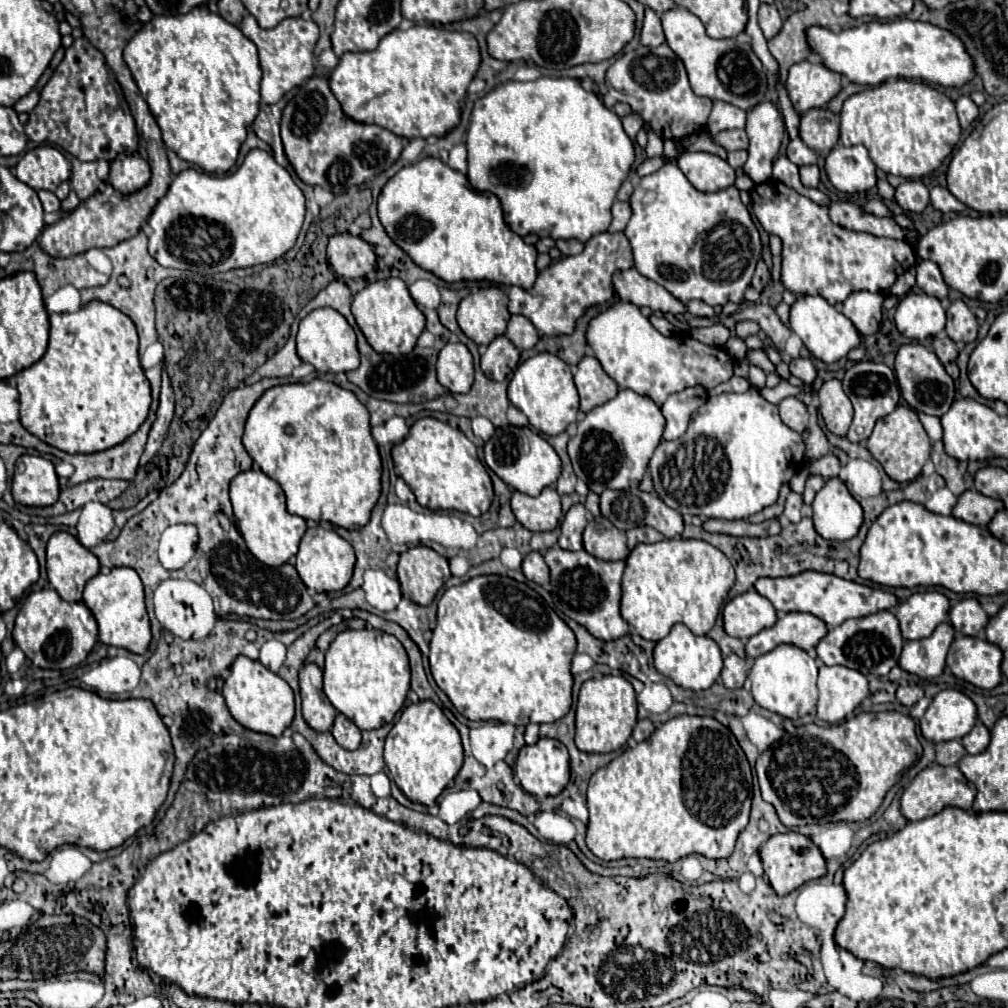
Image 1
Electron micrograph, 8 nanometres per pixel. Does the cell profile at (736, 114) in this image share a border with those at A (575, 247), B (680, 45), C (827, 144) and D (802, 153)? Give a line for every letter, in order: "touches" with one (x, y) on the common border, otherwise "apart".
A: apart
B: touches (730, 103)
C: apart
D: apart

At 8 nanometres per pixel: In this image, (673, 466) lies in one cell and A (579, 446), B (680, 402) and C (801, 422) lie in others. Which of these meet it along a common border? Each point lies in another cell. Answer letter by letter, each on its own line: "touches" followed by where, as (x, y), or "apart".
A: touches (653, 454)
B: touches (688, 423)
C: touches (785, 423)

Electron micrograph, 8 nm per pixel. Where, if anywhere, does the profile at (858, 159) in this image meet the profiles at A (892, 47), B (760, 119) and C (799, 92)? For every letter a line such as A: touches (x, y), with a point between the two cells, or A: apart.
A: apart
B: apart
C: apart

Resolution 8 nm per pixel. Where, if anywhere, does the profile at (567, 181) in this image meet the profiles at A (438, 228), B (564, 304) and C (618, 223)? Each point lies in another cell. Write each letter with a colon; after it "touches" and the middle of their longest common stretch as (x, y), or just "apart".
A: touches (500, 204)
B: touches (595, 234)
C: touches (611, 214)

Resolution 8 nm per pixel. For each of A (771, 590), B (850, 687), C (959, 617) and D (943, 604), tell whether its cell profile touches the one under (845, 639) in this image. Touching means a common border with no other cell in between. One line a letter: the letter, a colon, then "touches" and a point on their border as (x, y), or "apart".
A: touches (859, 617)
B: touches (846, 667)
C: apart
D: touches (899, 627)

